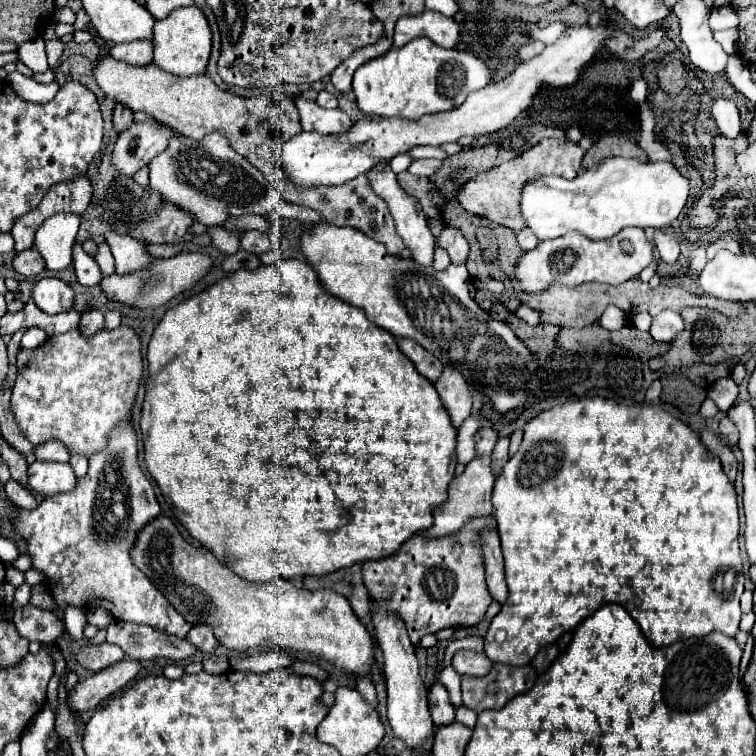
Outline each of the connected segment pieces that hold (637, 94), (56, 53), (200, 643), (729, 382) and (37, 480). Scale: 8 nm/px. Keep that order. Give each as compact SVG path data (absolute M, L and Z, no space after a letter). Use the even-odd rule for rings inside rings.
M645 78L636 80L631 84L629 96L635 100L635 104L641 104L645 100L645 96L647 96L647 82L645 82Z
M53 38L53 40L45 40L45 46L47 46L47 58L49 58L49 66L51 70L59 64L59 58L63 54L63 42L59 38Z
M193 626L191 628L191 632L187 634L187 640L197 648L197 650L201 650L203 654L213 654L215 652L215 648L217 648L217 640L215 640L215 636L213 636L213 632L209 630L209 626Z
M721 378L713 388L709 388L707 396L719 406L721 412L727 412L729 406L737 400L737 384L733 382L733 378Z
M35 460L29 466L29 490L35 496L49 498L55 494L63 494L75 488L75 474L69 464L57 464L57 462L39 462Z

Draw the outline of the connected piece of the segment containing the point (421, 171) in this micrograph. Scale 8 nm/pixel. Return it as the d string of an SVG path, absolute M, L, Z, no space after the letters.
M421 158L421 160L413 160L413 164L409 166L409 172L417 174L417 176L431 176L439 170L439 166L441 166L441 160Z

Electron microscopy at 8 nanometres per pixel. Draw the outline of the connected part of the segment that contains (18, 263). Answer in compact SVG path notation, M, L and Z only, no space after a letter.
M35 246L23 252L17 252L13 258L13 268L23 274L25 278L35 278L37 276L37 262L43 262L41 254L37 254Z

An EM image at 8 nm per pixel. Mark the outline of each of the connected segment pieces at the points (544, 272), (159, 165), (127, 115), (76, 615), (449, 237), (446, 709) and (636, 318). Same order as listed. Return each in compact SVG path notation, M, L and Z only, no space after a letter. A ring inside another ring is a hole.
M623 228L617 236L607 238L607 240L589 240L577 232L569 232L561 238L553 238L553 240L545 240L539 242L533 250L525 252L519 262L517 262L517 278L521 280L521 288L525 292L529 290L543 290L547 284L563 284L563 286L577 286L583 282L601 282L601 284L621 284L627 282L633 276L639 276L639 272L643 268L647 268L653 262L653 248L647 242L647 236L641 228Z
M219 132L201 140L189 140L187 136L173 134L169 148L149 162L149 188L205 226L221 226L229 216L263 216L277 210L283 202L281 194L271 188L265 176L249 160L237 154L229 140L225 140Z
M117 104L115 110L113 110L113 128L117 134L125 132L125 128L129 128L129 124L133 124L133 112L123 106L123 104Z
M75 606L67 608L67 612L65 612L65 632L69 634L69 638L71 640L81 640L85 626L87 626L85 612L75 608Z
M445 226L437 242L439 242L439 246L443 246L449 252L453 264L459 264L459 262L465 262L467 260L469 246L467 246L467 240L461 234L461 230L457 230L453 226Z
M433 682L429 686L427 698L429 698L429 710L431 710L435 726L443 726L443 724L455 722L455 708L449 702L447 688L441 682Z
M639 312L639 314L633 314L629 322L631 322L635 328L639 328L639 330L643 330L643 332L649 332L653 318L651 318L651 314L647 314L647 312Z

